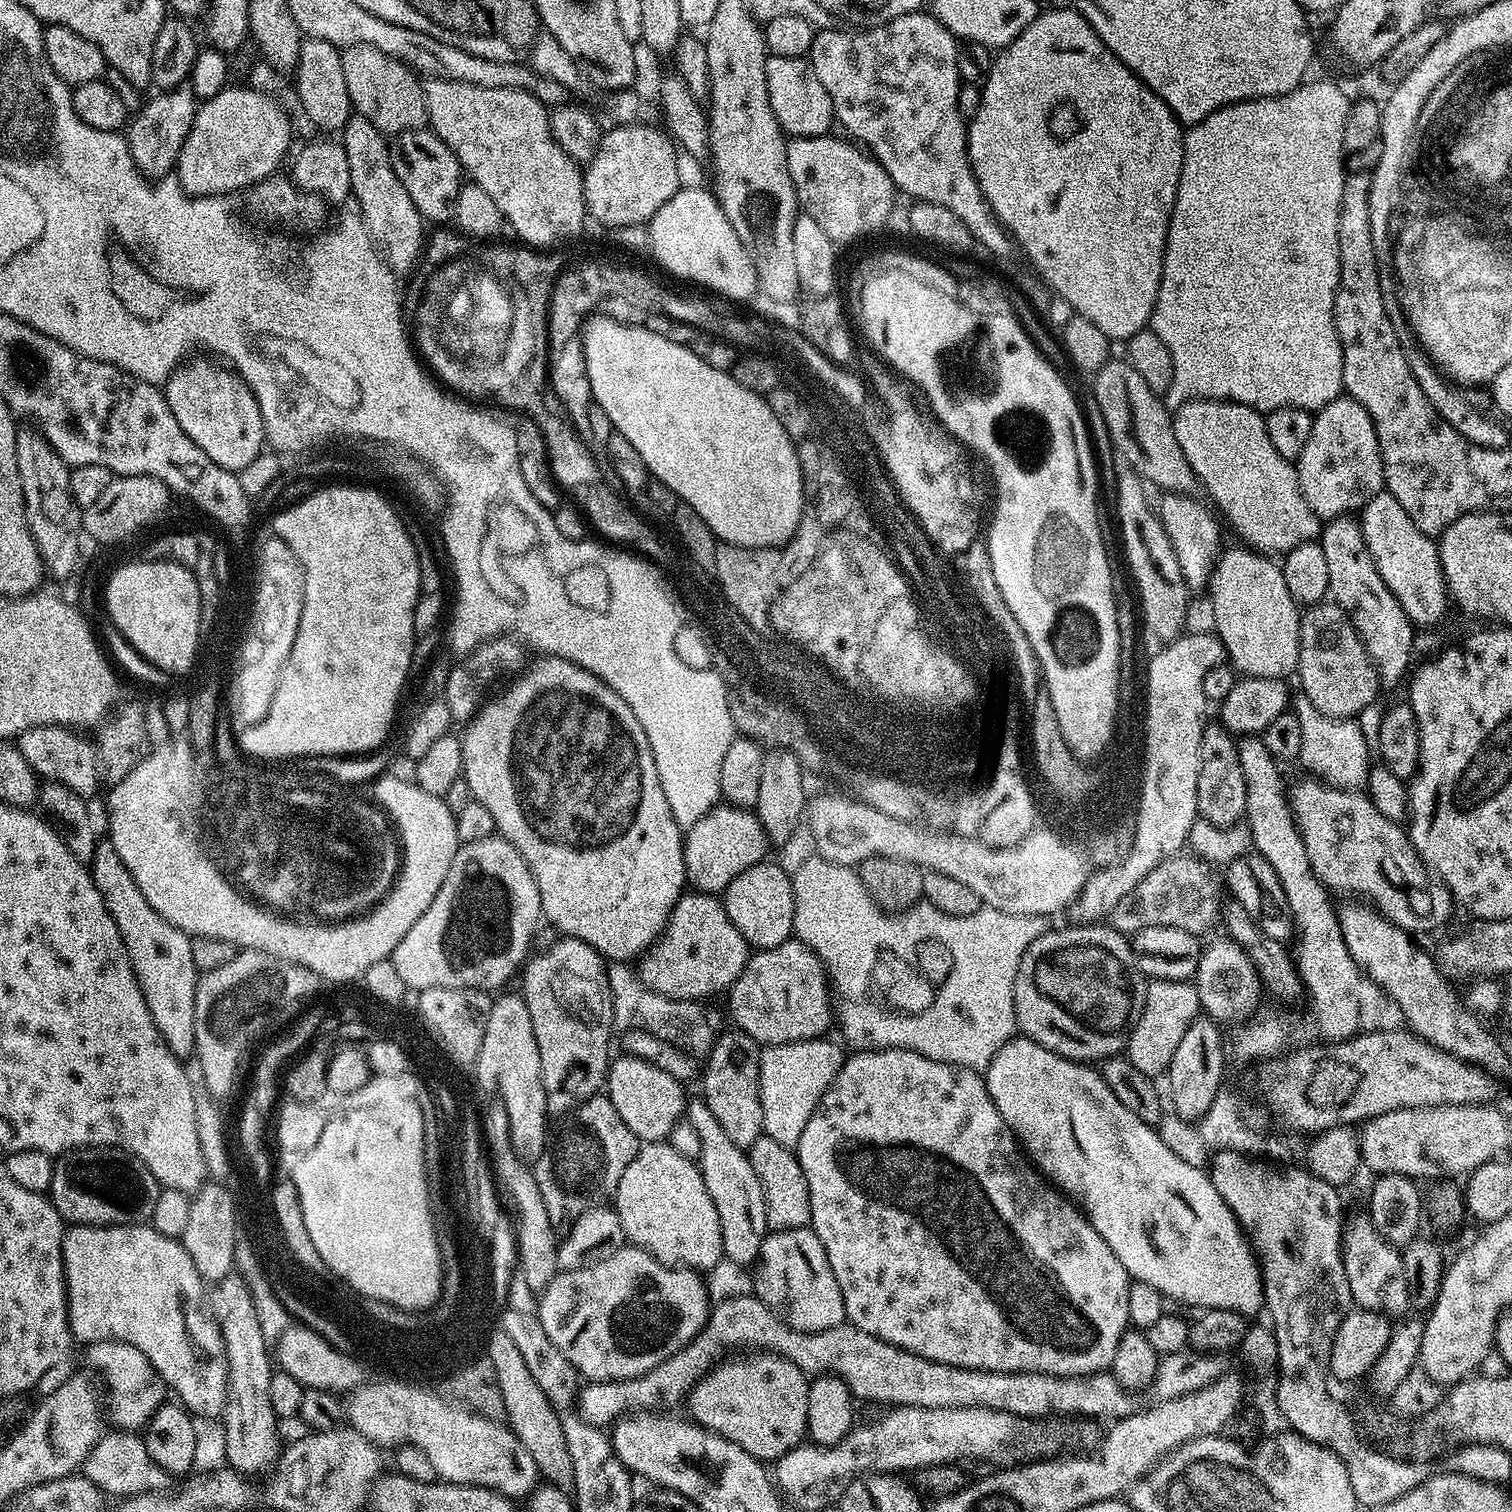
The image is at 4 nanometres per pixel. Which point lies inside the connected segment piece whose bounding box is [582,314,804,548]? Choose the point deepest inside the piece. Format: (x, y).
(720, 449)

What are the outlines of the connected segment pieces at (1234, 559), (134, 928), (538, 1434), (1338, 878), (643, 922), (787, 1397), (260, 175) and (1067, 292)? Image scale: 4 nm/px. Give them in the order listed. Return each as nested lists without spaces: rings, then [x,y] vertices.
[[[1247,546],[1221,551],[1212,571],[1214,632],[1225,646],[1227,659],[1237,673],[1258,678],[1291,677],[1300,653],[1301,609],[1286,590],[1283,567],[1275,559]]]
[[[110,842],[97,843],[90,871],[94,886],[98,886],[98,894],[102,894],[106,902],[106,910],[110,910],[110,918],[114,918],[114,926],[118,926],[118,934],[122,934],[126,954],[130,954],[142,998],[146,998],[146,1006],[150,1006],[150,1018],[154,1018],[158,1034],[162,1034],[166,1046],[170,1046],[175,1056],[191,1057],[196,1051],[194,1002],[198,979],[194,958],[190,954],[191,939],[178,930],[178,926],[170,926],[170,922],[146,902],[146,894],[138,890],[138,882],[134,882],[130,870],[126,870],[122,858],[118,858],[118,850],[114,850]]]
[[[501,1328],[489,1333],[486,1354],[495,1366],[499,1389],[502,1390],[506,1422],[520,1442],[530,1451],[539,1475],[556,1488],[573,1493],[574,1464],[564,1437],[561,1415],[532,1377],[521,1353],[509,1334]]]
[[[1319,778],[1311,779],[1291,785],[1290,803],[1296,826],[1300,829],[1300,837],[1306,846],[1306,854],[1310,858],[1310,866],[1321,884],[1329,893],[1341,892],[1344,898],[1367,898],[1376,911],[1394,922],[1394,926],[1403,932],[1417,934],[1416,932],[1432,932],[1435,928],[1442,927],[1452,916],[1452,893],[1445,884],[1434,878],[1420,859],[1407,831],[1397,821],[1381,814],[1378,806],[1374,806],[1374,802],[1363,791],[1334,788]]]
[[[541,655],[540,660],[536,660],[527,665],[513,679],[513,684],[501,694],[497,700],[489,699],[482,704],[477,714],[466,724],[462,732],[462,739],[460,745],[462,746],[462,777],[465,782],[469,784],[469,794],[471,799],[482,802],[482,806],[486,806],[486,810],[490,810],[491,816],[494,818],[494,826],[497,833],[503,836],[504,839],[509,840],[514,846],[514,850],[518,850],[518,854],[522,854],[522,858],[528,864],[528,868],[532,872],[534,882],[540,891],[540,911],[543,919],[548,920],[557,928],[557,933],[564,936],[573,936],[582,942],[586,942],[595,950],[599,956],[603,956],[608,962],[632,962],[637,958],[643,957],[644,953],[660,939],[664,927],[668,925],[670,914],[674,910],[677,900],[680,899],[682,893],[686,888],[686,881],[684,878],[684,836],[680,823],[674,818],[674,814],[670,810],[670,802],[666,802],[666,794],[662,794],[662,786],[658,778],[658,766],[654,766],[654,750],[650,746],[650,738],[646,738],[646,730],[642,726],[642,722],[638,722],[638,717],[635,716],[634,710],[630,710],[630,706],[626,702],[626,698],[622,698],[622,694],[618,694],[605,680],[599,680],[594,674],[590,674],[590,670],[582,670],[582,666],[578,666],[574,662],[570,662],[566,658],[558,658],[557,656]]]
[[[752,1350],[717,1364],[692,1387],[686,1408],[701,1428],[742,1446],[756,1460],[775,1462],[805,1439],[809,1383],[809,1377],[794,1362],[773,1352]]]
[[[251,86],[223,88],[214,98],[203,101],[196,109],[194,126],[176,159],[174,175],[189,196],[231,197],[239,188],[251,189],[258,181],[273,175],[276,168],[289,155],[288,147],[294,141],[292,122],[285,114],[281,101],[265,92],[258,92]]]
[[[1075,7],[1067,8],[1048,8],[1041,11],[1040,15],[1034,18],[1034,22],[1030,22],[1030,26],[1026,26],[1026,30],[1022,30],[1022,34],[1018,34],[1018,38],[1014,38],[1014,42],[1010,42],[1008,47],[1003,49],[993,59],[992,69],[989,70],[987,76],[982,81],[980,90],[980,105],[971,113],[968,125],[968,157],[972,163],[974,174],[978,178],[978,186],[982,190],[982,194],[986,198],[986,202],[990,202],[990,206],[994,210],[994,214],[1000,219],[1000,223],[1008,231],[1009,236],[1018,245],[1022,251],[1028,255],[1028,260],[1033,264],[1031,267],[1044,283],[1048,285],[1053,293],[1058,297],[1061,296],[1066,303],[1072,307],[1071,311],[1077,316],[1084,316],[1090,322],[1094,322],[1094,326],[1098,326],[1098,330],[1102,330],[1102,334],[1106,334],[1109,341],[1127,342],[1134,334],[1145,331],[1149,327],[1152,311],[1156,305],[1158,298],[1158,290],[1160,289],[1160,279],[1164,273],[1164,247],[1168,241],[1168,227],[1170,226],[1170,218],[1174,210],[1174,202],[1178,194],[1178,182],[1182,174],[1182,162],[1184,161],[1184,134],[1185,129],[1182,127],[1176,115],[1168,109],[1166,102],[1162,102],[1162,98],[1158,98],[1158,94],[1154,94],[1151,90],[1136,77],[1131,70],[1122,63],[1113,52],[1111,52],[1102,42],[1102,38],[1098,38],[1098,34],[1090,26],[1090,22],[1086,22],[1086,18],[1081,12],[1077,12]]]

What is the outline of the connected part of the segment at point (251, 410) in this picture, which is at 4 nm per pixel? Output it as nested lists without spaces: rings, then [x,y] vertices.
[[[215,359],[196,360],[193,364],[185,363],[172,371],[172,377],[164,381],[162,391],[164,400],[170,406],[174,418],[178,418],[178,426],[190,437],[202,451],[218,466],[239,474],[254,458],[258,458],[266,444],[262,410],[258,410],[258,402],[254,394],[246,386],[246,382],[231,367],[221,366]]]

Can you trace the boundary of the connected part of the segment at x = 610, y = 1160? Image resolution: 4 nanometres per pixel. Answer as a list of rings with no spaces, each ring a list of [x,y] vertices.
[[[597,1094],[576,1109],[575,1120],[564,1132],[564,1140],[560,1140],[556,1164],[560,1164],[560,1176],[564,1176],[568,1184],[576,1184],[588,1200],[602,1200],[608,1204],[615,1197],[618,1182],[622,1182],[622,1170],[634,1162],[640,1145],[641,1141],[636,1139],[630,1126],[618,1118],[618,1110],[614,1110],[607,1095]]]

